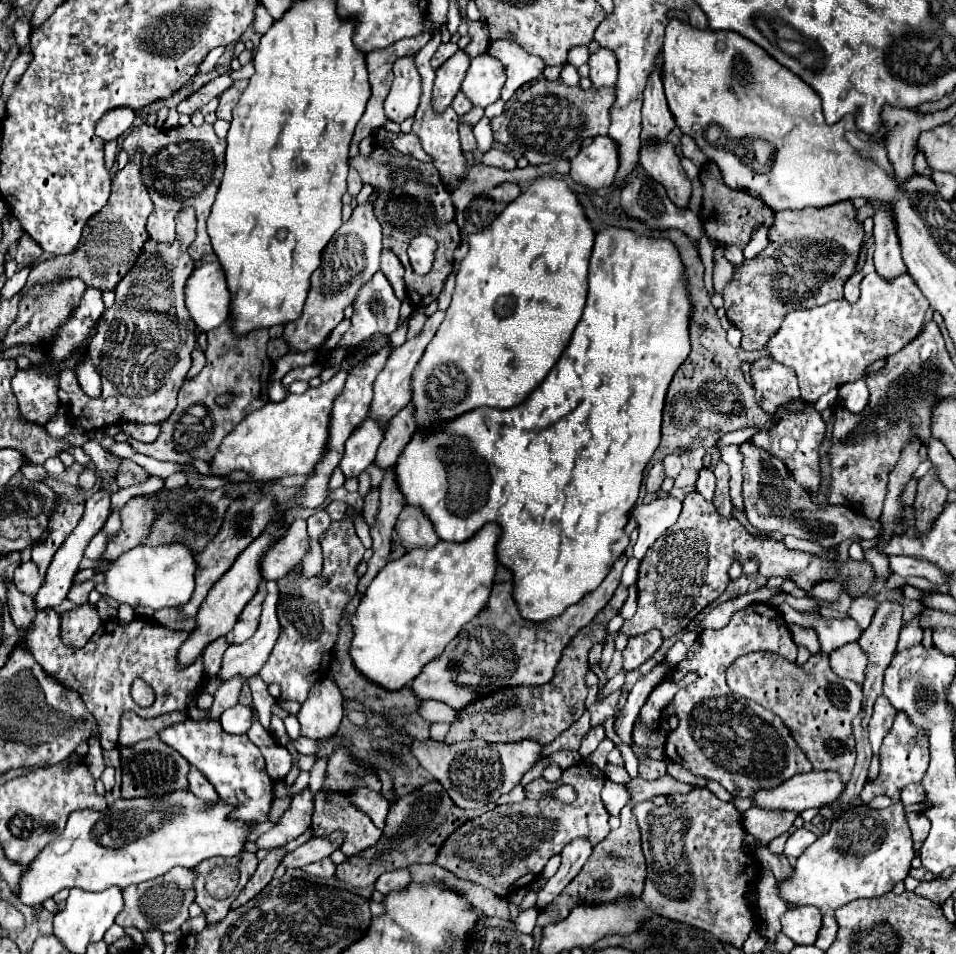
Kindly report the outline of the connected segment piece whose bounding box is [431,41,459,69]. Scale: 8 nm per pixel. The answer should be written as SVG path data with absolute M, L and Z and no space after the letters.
M441 43L441 47L435 51L435 55L433 55L433 59L431 59L431 67L433 69L437 69L439 65L443 65L455 51L457 51L459 47L457 47L457 43Z

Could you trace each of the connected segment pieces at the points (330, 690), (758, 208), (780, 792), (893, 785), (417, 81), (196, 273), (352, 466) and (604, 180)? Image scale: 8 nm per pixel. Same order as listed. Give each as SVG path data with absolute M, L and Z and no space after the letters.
M321 679L309 691L307 701L297 713L301 735L329 739L337 733L343 717L343 695L331 679Z
M707 161L703 167L701 167L701 173L699 173L699 179L703 183L703 209L699 213L699 219L703 223L703 229L705 229L705 235L713 241L713 243L719 243L719 245L737 245L737 247L745 247L749 237L751 237L751 231L761 225L761 223L767 223L771 225L773 223L773 211L761 203L759 199L747 195L745 191L733 191L729 189L723 181L721 181L721 173L719 173L719 167L711 161Z
M811 771L805 775L795 775L775 789L757 791L751 799L763 809L781 811L805 811L831 805L843 793L845 783L835 771Z
M897 713L891 731L883 739L879 759L881 759L881 771L879 771L877 779L873 783L867 783L863 787L863 791L859 793L859 799L861 799L863 805L867 805L877 795L887 795L887 797L893 799L893 803L897 803L899 793L901 793L901 789L905 785L921 783L921 779L923 779L925 771L927 771L927 765L929 765L929 749L927 749L925 733L921 729L913 727L903 713Z
M401 57L393 65L393 85L385 99L385 117L401 123L415 115L421 97L421 77L413 65L413 57Z
M217 261L201 263L193 269L185 287L185 305L199 331L209 331L225 323L229 289Z
M365 419L361 427L357 427L351 433L351 437L345 443L345 455L339 463L339 469L347 479L359 477L359 473L373 463L381 439L383 439L383 431L371 419Z
M595 137L591 145L583 147L577 157L571 159L571 179L575 183L589 187L589 189L601 189L613 185L615 173L619 169L619 155L617 155L617 143L609 137Z

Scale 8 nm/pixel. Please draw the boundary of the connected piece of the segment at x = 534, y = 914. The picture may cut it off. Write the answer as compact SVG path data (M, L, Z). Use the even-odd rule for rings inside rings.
M536 906L520 911L517 919L514 922L515 928L523 934L531 935L535 928L539 911L540 910Z

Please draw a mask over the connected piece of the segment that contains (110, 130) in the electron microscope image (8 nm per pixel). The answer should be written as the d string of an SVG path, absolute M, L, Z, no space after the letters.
M115 107L113 111L107 111L95 127L95 133L103 139L103 141L111 141L117 139L119 135L123 135L131 123L135 119L135 111L131 107Z

